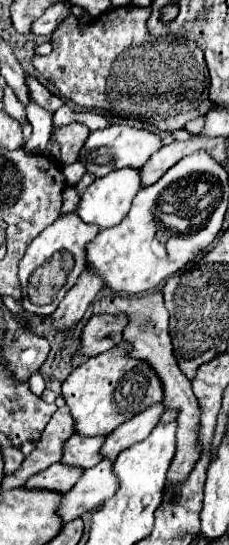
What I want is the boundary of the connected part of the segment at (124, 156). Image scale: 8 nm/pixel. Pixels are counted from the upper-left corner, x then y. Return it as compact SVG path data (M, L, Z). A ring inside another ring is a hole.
M113 124L105 130L95 130L89 134L85 146L81 148L81 162L85 164L87 172L91 172L93 176L101 178L105 174L109 174L111 170L121 170L121 168L141 168L153 152L161 150L163 142L161 138L145 128L135 128L135 126L127 126L127 124Z

